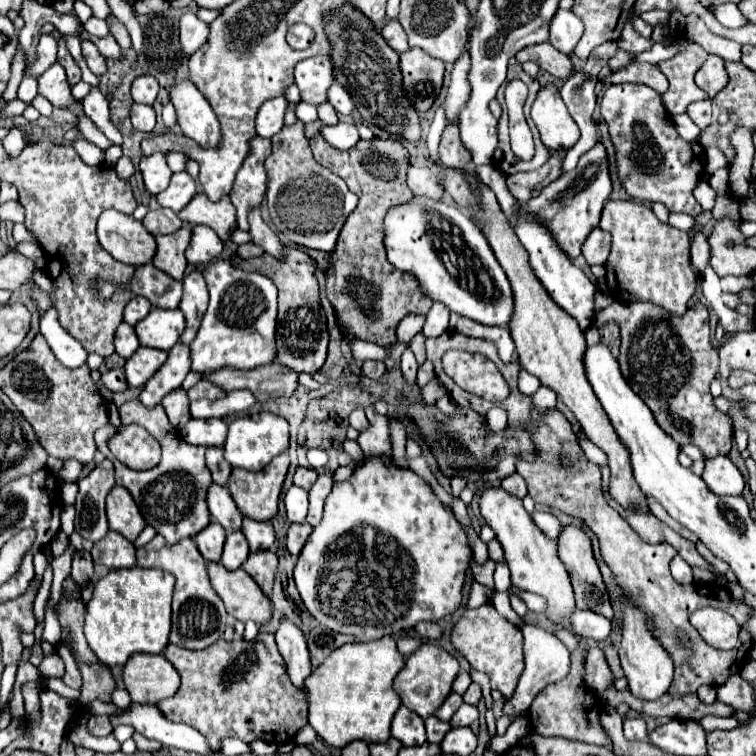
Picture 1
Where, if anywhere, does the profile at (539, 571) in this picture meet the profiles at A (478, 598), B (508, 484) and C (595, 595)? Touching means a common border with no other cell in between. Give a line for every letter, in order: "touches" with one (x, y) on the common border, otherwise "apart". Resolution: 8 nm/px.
A: apart
B: touches (510, 493)
C: touches (567, 573)

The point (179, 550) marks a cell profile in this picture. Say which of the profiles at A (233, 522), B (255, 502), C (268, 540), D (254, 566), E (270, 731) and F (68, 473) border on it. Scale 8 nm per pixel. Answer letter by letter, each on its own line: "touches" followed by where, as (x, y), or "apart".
A: apart
B: apart
C: apart
D: apart
E: touches (194, 649)
F: apart

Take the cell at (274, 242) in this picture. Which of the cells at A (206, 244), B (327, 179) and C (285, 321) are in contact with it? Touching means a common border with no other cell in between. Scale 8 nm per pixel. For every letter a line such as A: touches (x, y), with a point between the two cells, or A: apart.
A: apart
B: touches (276, 231)
C: touches (273, 255)

